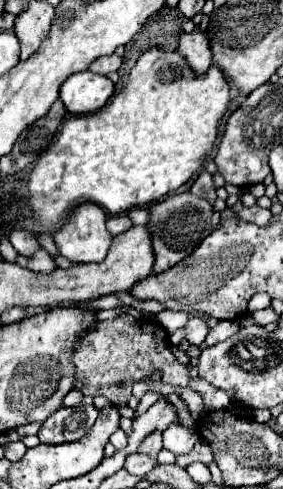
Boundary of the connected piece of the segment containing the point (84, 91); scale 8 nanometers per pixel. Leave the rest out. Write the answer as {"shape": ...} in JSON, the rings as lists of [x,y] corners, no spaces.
{"shape":[[[85,70],[85,72],[77,72],[77,74],[69,76],[63,82],[63,86],[61,86],[61,100],[63,100],[65,108],[71,114],[87,114],[87,112],[101,110],[107,104],[107,100],[111,98],[113,90],[115,90],[115,86],[113,86],[113,82],[107,76],[97,76],[97,74],[89,72],[89,70]]]}

